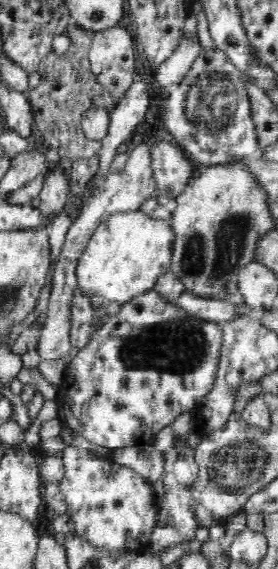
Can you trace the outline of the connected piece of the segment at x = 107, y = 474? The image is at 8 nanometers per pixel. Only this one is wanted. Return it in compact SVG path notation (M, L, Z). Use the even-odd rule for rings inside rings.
M68 445L61 453L65 473L60 482L75 534L94 547L110 551L139 552L147 549L156 527L157 500L152 486L131 468L99 458L95 449Z

